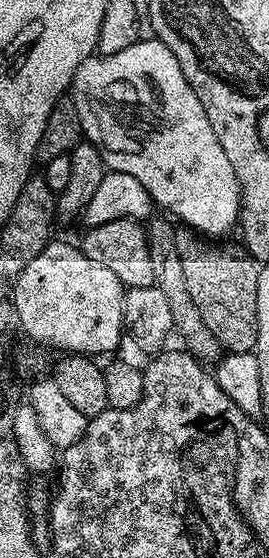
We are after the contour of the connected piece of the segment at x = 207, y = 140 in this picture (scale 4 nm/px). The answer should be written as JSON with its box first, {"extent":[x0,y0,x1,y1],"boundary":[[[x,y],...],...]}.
{"extent":[69,38,241,237],"boundary":[[[140,38],[133,46],[129,46],[129,50],[121,50],[121,54],[92,58],[80,66],[69,89],[69,99],[75,105],[75,113],[79,119],[79,131],[85,137],[86,143],[92,144],[101,154],[103,165],[108,170],[121,174],[131,174],[133,178],[137,178],[141,185],[145,186],[145,190],[151,195],[154,203],[164,213],[170,214],[176,221],[182,222],[186,227],[202,234],[204,237],[226,237],[223,235],[230,228],[234,229],[239,223],[241,207],[239,180],[235,177],[235,171],[221,146],[221,142],[217,142],[217,134],[213,134],[213,126],[209,126],[209,118],[205,114],[205,106],[201,106],[201,98],[197,98],[197,94],[193,94],[193,86],[189,86],[189,82],[181,70],[181,62],[177,62],[177,58],[173,58],[173,50],[169,50],[169,46],[165,46],[158,38],[150,39]]]}

